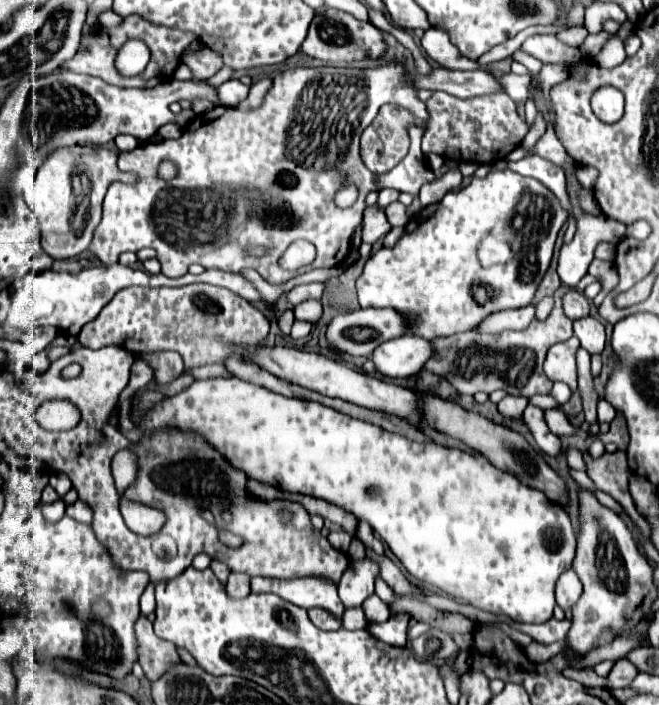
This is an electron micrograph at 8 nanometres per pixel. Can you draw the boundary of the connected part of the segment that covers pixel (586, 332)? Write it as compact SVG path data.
M588 316L588 318L576 320L574 322L574 336L580 340L580 346L584 350L588 350L590 354L602 354L606 336L604 336L604 326L596 318Z

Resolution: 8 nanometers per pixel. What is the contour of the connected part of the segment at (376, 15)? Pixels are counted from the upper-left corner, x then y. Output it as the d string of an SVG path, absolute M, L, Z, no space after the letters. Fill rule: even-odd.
M368 10L368 12L370 12L370 22L372 22L374 26L378 26L378 28L384 30L384 32L390 32L390 30L392 30L390 22L386 20L386 16L384 16L382 12L376 12L376 10Z

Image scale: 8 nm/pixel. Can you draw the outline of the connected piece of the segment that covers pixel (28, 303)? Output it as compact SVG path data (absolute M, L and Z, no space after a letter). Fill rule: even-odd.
M114 264L110 268L104 266L88 266L78 274L68 274L68 272L56 272L52 269L39 273L29 273L22 279L13 283L12 303L8 316L4 320L4 326L8 330L28 330L34 326L56 326L58 335L61 330L64 334L76 336L82 326L90 320L94 320L100 310L114 298L114 294L126 286L150 286L150 288L160 288L160 286L186 286L194 282L206 282L214 286L224 286L248 302L258 302L262 300L260 292L242 276L234 272L224 272L224 270L206 270L200 276L194 274L184 274L180 278L166 278L164 274L150 276L144 270L136 268L126 268L122 264Z

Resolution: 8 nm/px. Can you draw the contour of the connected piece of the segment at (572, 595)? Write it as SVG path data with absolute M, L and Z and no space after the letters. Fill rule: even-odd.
M566 570L566 574L562 574L556 584L556 604L562 610L572 610L574 604L580 600L580 596L582 596L582 582L578 580L574 570Z

